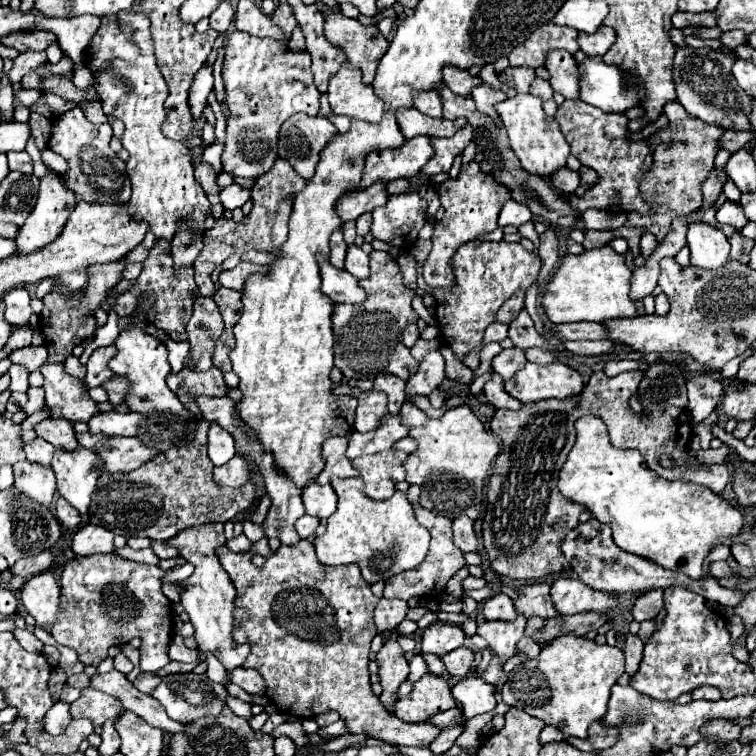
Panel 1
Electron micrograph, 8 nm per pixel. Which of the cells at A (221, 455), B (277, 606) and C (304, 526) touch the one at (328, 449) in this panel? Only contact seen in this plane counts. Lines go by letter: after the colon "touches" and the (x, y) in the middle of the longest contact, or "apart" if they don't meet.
A: apart
B: apart
C: apart

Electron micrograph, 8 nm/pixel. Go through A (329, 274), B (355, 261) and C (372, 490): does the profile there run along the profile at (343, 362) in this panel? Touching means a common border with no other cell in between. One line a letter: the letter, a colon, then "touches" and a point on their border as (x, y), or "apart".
A: touches (355, 304)
B: touches (369, 269)
C: apart

